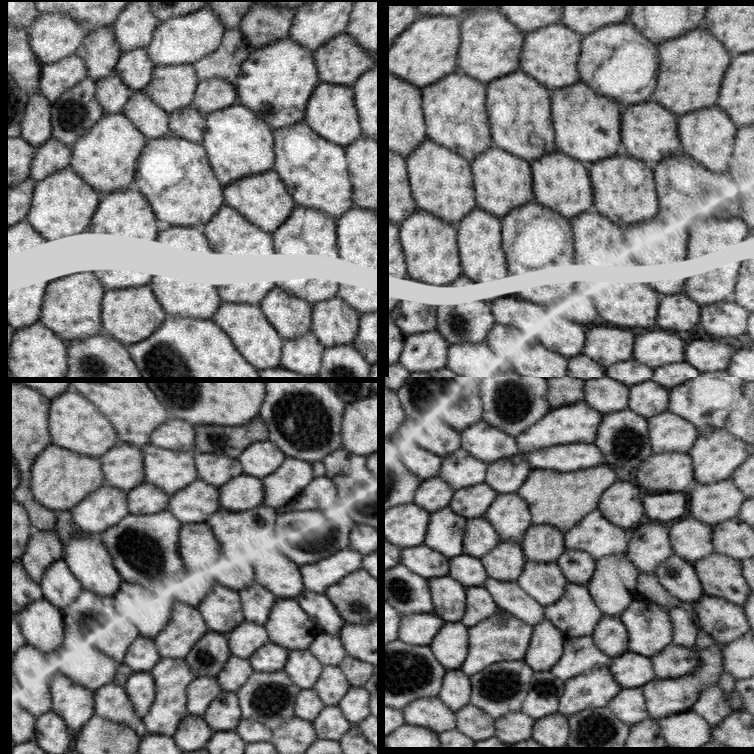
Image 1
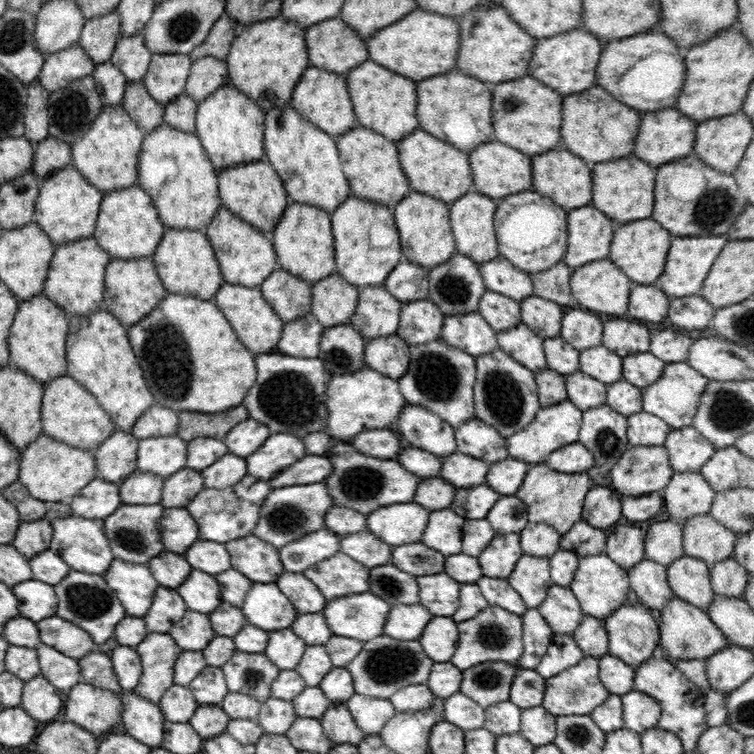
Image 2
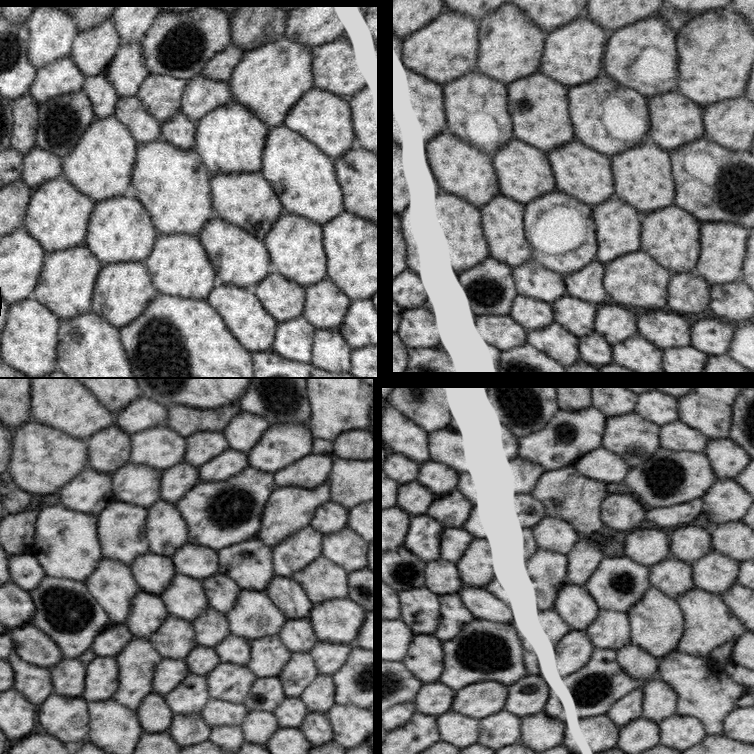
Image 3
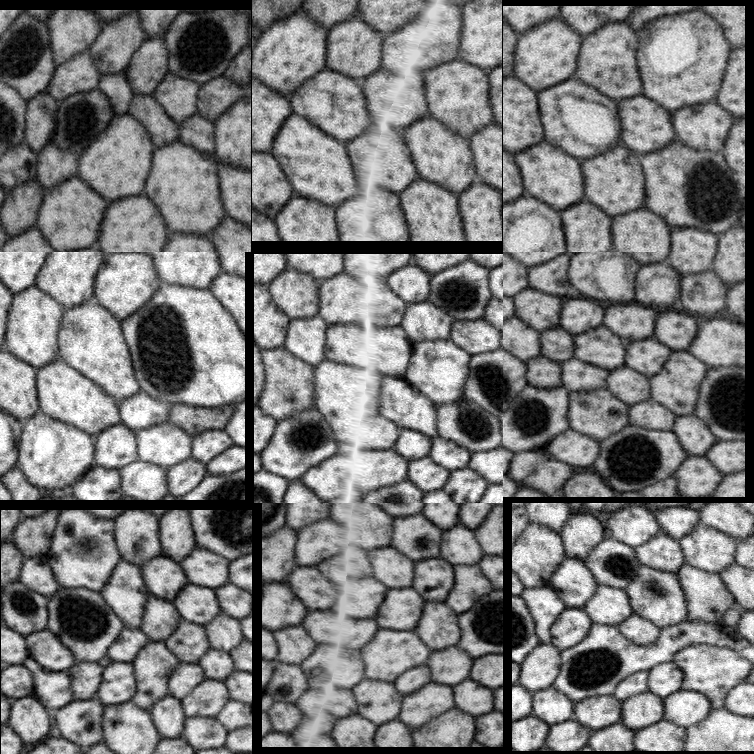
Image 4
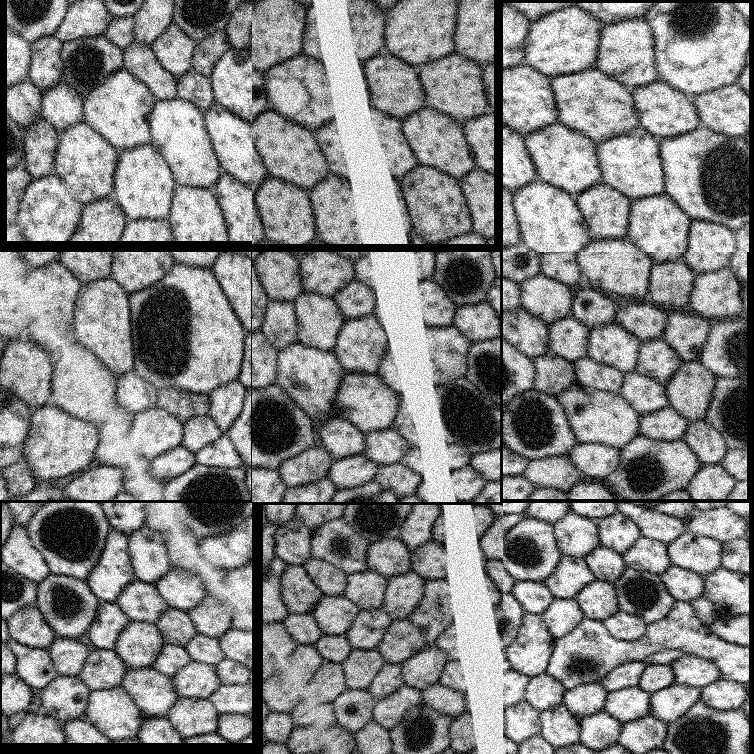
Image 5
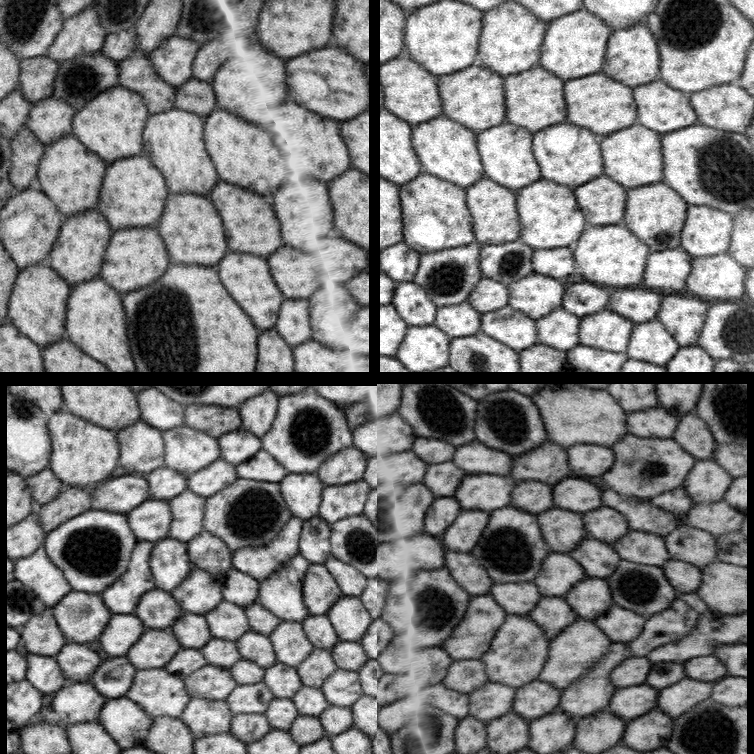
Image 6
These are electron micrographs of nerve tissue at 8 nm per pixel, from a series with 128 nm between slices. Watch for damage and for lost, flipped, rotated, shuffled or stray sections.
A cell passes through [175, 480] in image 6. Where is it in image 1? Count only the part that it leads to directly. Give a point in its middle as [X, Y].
[146, 500]

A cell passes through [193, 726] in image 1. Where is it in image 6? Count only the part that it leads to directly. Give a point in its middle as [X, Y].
[162, 695]

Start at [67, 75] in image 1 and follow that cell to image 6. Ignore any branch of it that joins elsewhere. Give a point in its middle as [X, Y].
[80, 35]

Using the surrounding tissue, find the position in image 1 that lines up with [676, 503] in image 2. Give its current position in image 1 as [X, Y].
[704, 502]

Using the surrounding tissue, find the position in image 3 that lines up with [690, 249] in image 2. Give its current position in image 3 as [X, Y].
[718, 235]

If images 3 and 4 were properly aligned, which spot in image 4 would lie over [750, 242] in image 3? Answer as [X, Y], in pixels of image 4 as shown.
[721, 248]

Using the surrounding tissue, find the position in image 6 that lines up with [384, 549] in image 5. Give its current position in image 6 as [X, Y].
[389, 550]

